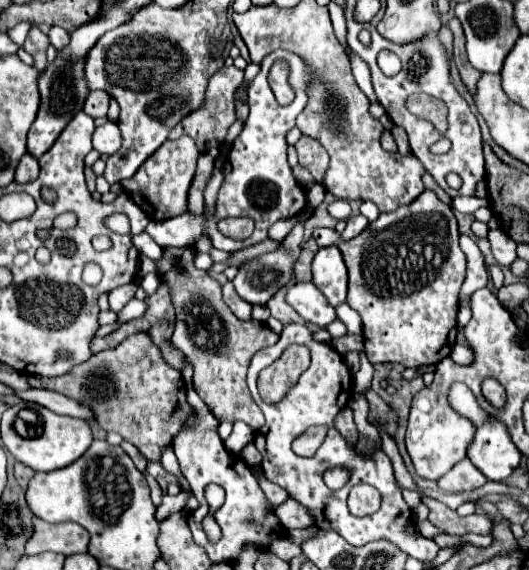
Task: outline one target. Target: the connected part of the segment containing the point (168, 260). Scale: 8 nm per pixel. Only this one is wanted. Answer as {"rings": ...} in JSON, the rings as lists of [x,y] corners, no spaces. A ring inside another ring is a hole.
{"rings":[[[165,249],[163,259],[157,261],[157,273],[167,285],[171,285],[173,307],[177,313],[173,345],[185,353],[193,365],[193,389],[207,403],[211,413],[219,421],[245,421],[251,429],[261,429],[265,423],[263,411],[255,405],[247,383],[247,367],[251,357],[273,343],[279,341],[279,335],[273,333],[265,323],[259,321],[241,321],[231,309],[223,303],[221,285],[209,277],[207,271],[199,271],[193,265],[193,249]]]}

